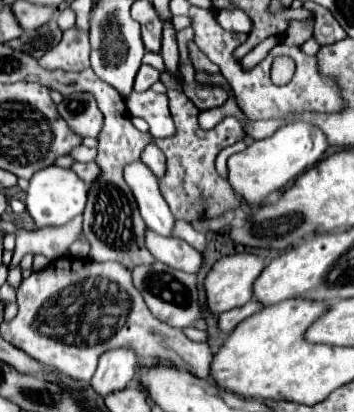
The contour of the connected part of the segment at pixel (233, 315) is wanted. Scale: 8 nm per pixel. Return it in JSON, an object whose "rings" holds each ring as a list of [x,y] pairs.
{"rings":[[[251,299],[249,303],[245,303],[245,305],[239,307],[239,309],[225,311],[225,313],[219,315],[219,329],[221,329],[225,335],[229,335],[229,333],[237,327],[237,323],[241,323],[241,321],[247,319],[247,317],[251,317],[251,315],[257,313],[259,309],[263,309],[263,307],[261,307],[255,299]]]}

